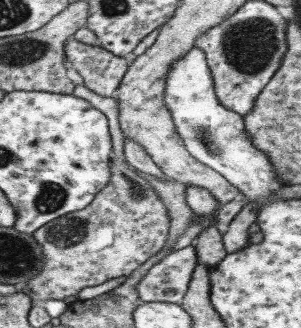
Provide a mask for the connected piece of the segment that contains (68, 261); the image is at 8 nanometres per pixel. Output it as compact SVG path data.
M67 56L64 57L64 64L67 70L67 78L73 82L73 96L87 100L100 112L105 114L109 127L109 134L112 146L112 157L110 160L110 180L105 188L102 188L95 198L83 210L76 210L75 213L64 214L59 218L54 218L37 229L33 236L39 245L42 246L43 267L34 277L21 288L31 290L29 295L33 302L63 300L67 296L76 296L80 290L88 286L103 284L112 278L120 276L128 277L138 266L148 261L154 254L157 254L168 241L170 229L170 218L164 202L159 198L157 191L143 178L136 170L131 170L132 166L126 161L124 155L124 136L119 122L119 102L111 97L102 97L95 94L85 86L83 77L75 69Z

